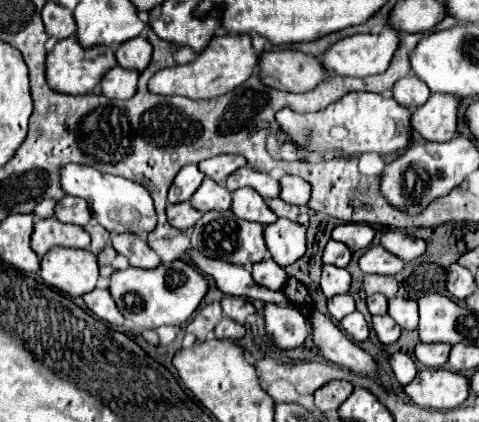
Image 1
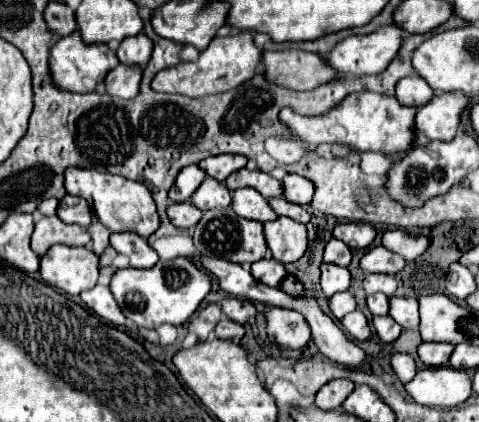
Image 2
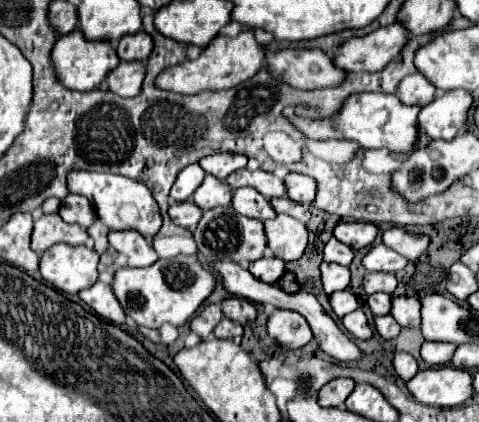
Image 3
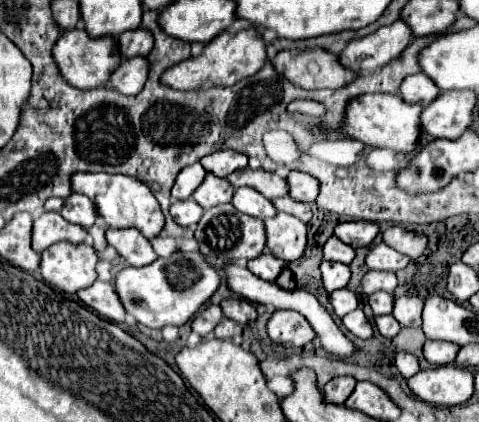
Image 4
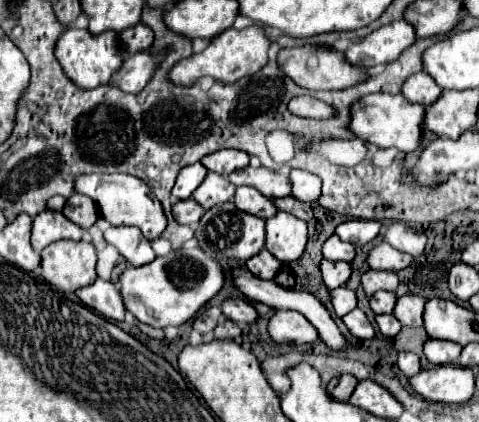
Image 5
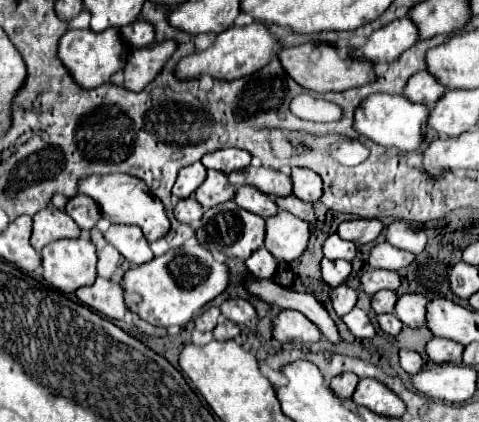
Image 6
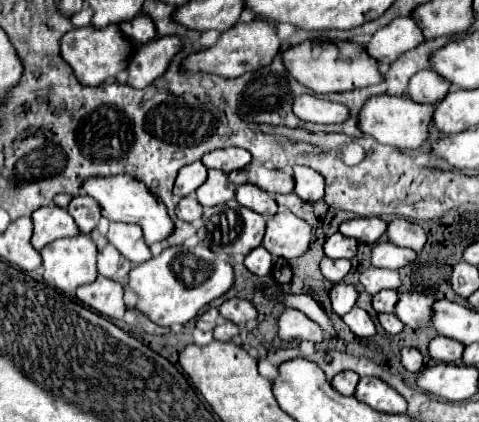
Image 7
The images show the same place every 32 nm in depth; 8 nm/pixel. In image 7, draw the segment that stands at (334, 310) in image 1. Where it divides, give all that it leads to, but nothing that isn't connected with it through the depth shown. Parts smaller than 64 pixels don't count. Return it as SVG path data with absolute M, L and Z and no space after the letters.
M344 282L332 286L332 290L330 290L332 308L338 316L344 316L348 310L352 310L356 304L356 298L358 298L358 290L350 284L344 284Z

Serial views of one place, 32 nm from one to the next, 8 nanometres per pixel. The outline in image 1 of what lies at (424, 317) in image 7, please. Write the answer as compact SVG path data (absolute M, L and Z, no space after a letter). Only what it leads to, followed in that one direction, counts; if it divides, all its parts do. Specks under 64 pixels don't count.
M392 298L388 302L388 314L404 330L416 330L418 328L418 304L416 304L416 300Z

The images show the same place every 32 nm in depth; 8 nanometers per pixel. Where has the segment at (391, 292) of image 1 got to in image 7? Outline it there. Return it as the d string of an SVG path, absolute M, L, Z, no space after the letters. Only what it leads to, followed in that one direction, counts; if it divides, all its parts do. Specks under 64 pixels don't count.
M368 268L366 272L362 272L360 276L360 284L362 290L366 290L368 294L376 294L384 288L392 288L396 290L400 286L400 276L396 270L380 270L380 268Z

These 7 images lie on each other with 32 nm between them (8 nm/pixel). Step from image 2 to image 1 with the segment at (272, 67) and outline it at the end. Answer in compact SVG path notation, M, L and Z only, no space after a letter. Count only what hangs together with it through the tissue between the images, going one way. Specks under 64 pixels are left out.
M298 50L262 52L258 68L258 78L264 86L286 92L308 92L326 78L318 60Z

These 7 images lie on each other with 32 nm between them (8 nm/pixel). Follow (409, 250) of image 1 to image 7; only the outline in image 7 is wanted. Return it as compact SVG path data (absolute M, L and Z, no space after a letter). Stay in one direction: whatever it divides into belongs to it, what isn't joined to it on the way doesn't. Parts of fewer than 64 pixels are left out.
M396 218L388 224L388 240L396 246L402 246L402 248L410 248L414 252L422 252L424 244L426 244L426 232L418 226L418 224L412 224L404 218Z

